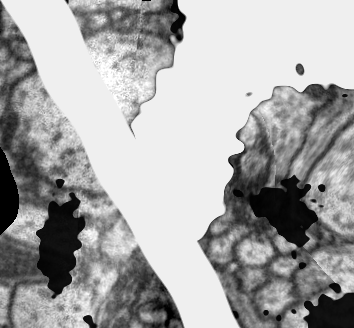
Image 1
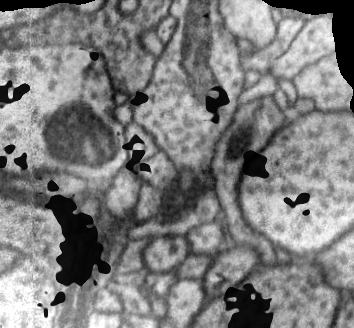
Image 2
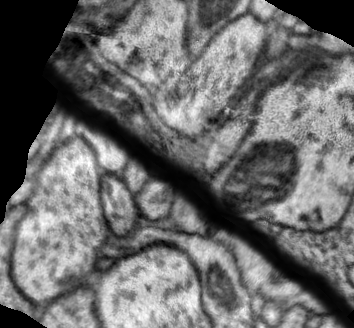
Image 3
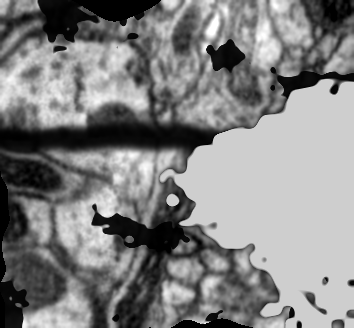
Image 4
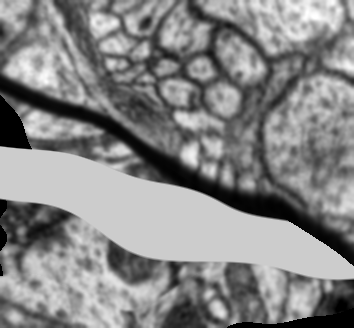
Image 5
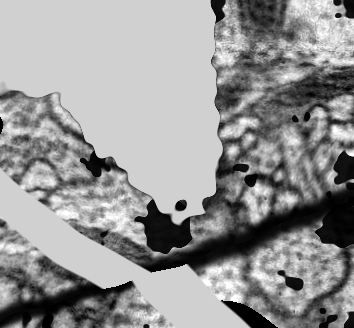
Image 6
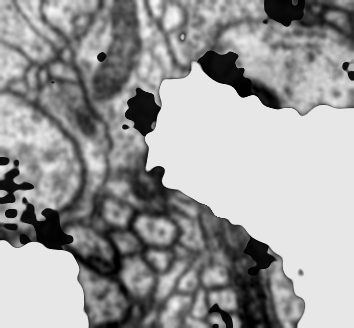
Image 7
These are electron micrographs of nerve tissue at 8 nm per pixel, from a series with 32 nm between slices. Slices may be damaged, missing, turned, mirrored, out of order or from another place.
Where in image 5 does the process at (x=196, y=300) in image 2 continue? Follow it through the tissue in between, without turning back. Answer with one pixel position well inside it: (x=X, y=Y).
(x=182, y=37)

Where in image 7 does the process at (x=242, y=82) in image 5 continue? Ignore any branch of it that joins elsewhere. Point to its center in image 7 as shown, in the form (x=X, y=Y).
(x=95, y=249)

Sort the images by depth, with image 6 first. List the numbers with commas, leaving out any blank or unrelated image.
6, 1, 7, 2, 3, 4, 5

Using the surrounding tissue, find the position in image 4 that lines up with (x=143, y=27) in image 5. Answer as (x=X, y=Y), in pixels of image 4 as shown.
(x=217, y=285)

